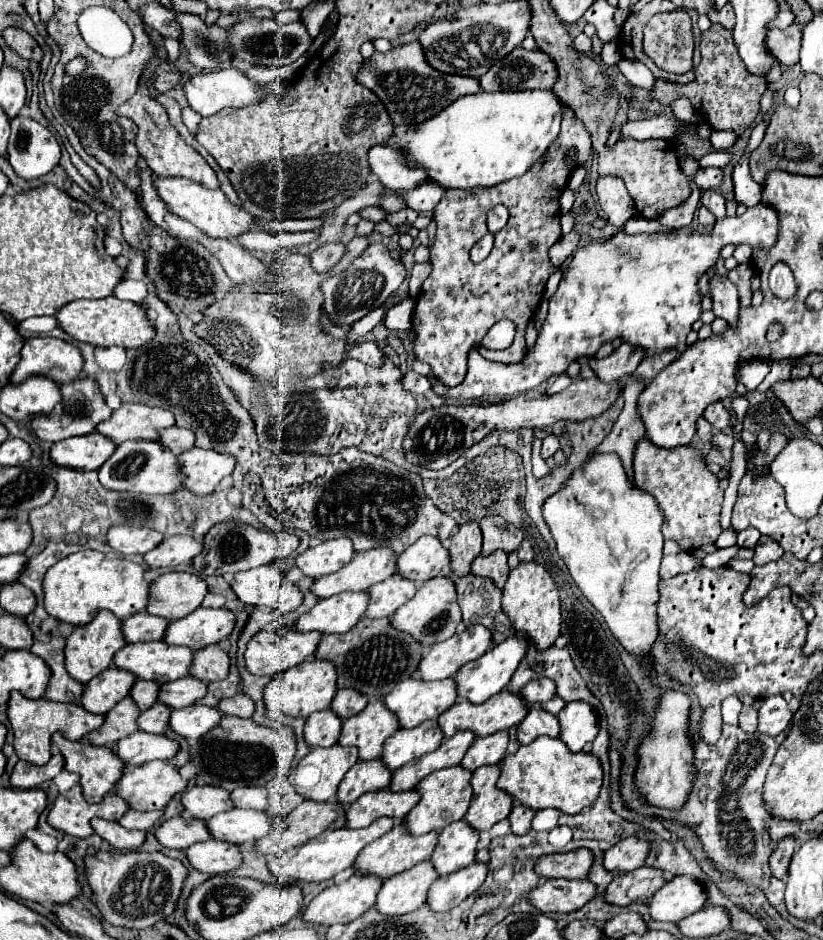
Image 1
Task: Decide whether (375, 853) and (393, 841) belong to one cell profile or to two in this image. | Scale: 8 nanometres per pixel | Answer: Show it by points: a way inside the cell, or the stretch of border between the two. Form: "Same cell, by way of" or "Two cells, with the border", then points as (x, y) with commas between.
Same cell, by way of (384, 845)

